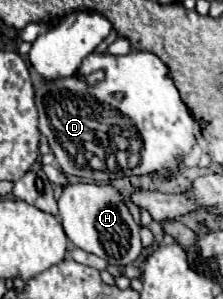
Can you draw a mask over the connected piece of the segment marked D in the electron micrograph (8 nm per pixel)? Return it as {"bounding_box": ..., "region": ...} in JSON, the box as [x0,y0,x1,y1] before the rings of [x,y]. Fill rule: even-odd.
{"bounding_box":[35,52,205,182],"region":[[[93,52],[83,60],[79,76],[51,82],[43,80],[43,86],[35,92],[35,104],[39,110],[39,130],[47,138],[61,170],[87,182],[109,182],[121,176],[141,176],[153,172],[169,174],[179,164],[179,154],[187,154],[193,148],[199,140],[201,128],[205,126],[183,104],[173,80],[167,76],[167,66],[151,52],[129,52],[127,56]],[[99,68],[105,70],[105,80],[89,86],[85,78]],[[115,92],[121,92],[125,98],[121,102],[115,100]]]}

